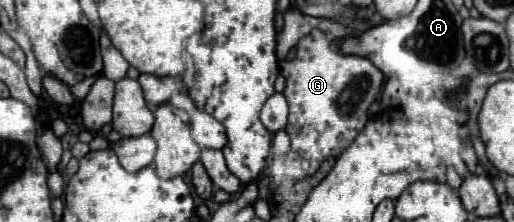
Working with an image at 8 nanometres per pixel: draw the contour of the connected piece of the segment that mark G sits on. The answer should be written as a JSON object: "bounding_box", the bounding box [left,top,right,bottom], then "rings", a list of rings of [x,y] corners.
{"bounding_box":[280,28,384,180],"rings":[[[318,28],[296,44],[294,60],[280,62],[280,74],[286,78],[284,98],[290,106],[286,132],[292,146],[286,154],[286,176],[302,180],[314,174],[322,160],[338,156],[360,134],[368,120],[368,106],[382,90],[384,74],[364,56],[342,54],[340,44],[328,40]]]}

